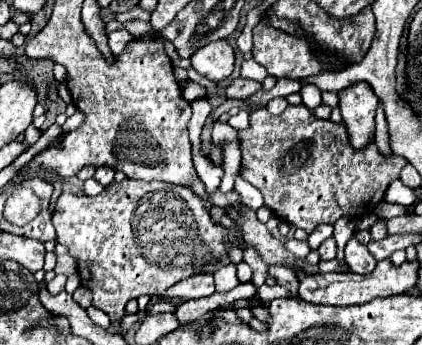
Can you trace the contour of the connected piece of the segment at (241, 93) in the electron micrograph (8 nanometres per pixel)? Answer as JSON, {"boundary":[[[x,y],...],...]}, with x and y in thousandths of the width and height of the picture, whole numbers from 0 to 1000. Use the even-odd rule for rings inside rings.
{"boundary":[[[566,223],[566,229],[557,229],[557,235],[538,252],[538,281],[543,281],[543,287],[581,287],[581,281],[600,275],[600,270],[614,264],[614,258],[618,258],[618,241]]]}

